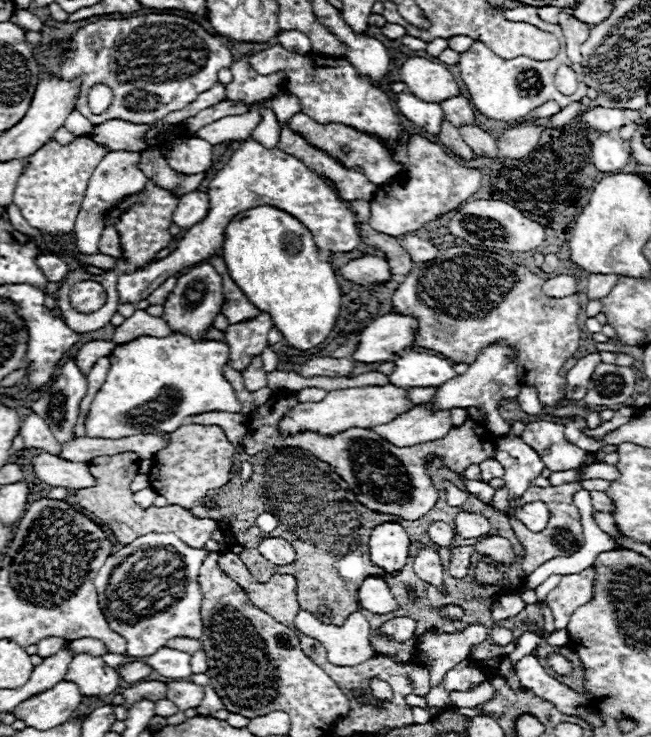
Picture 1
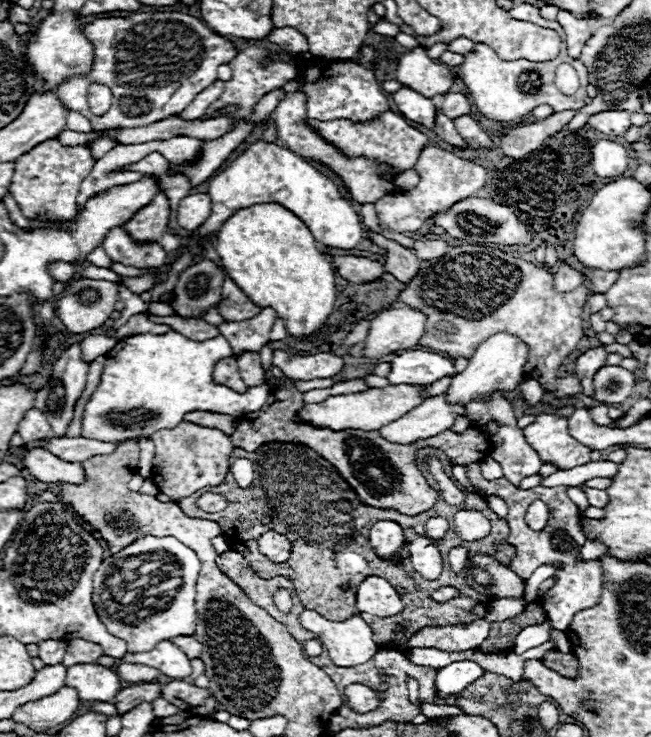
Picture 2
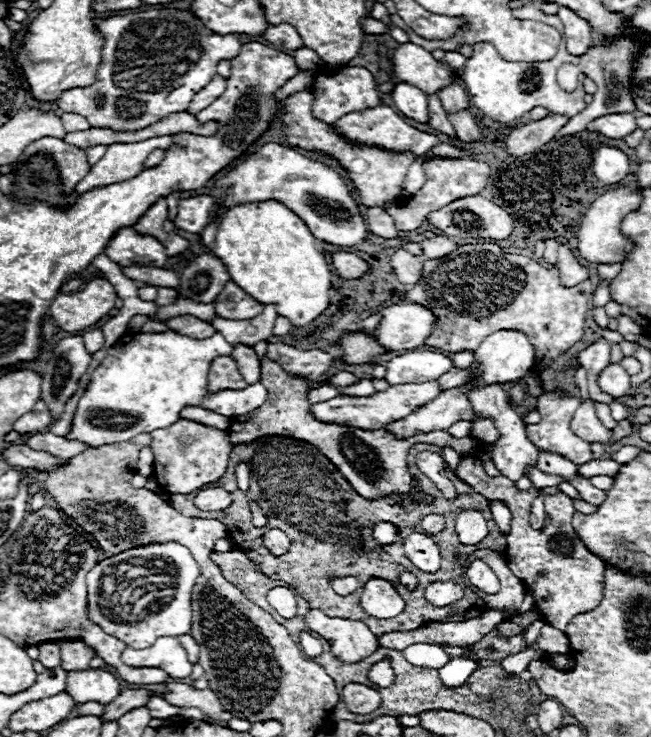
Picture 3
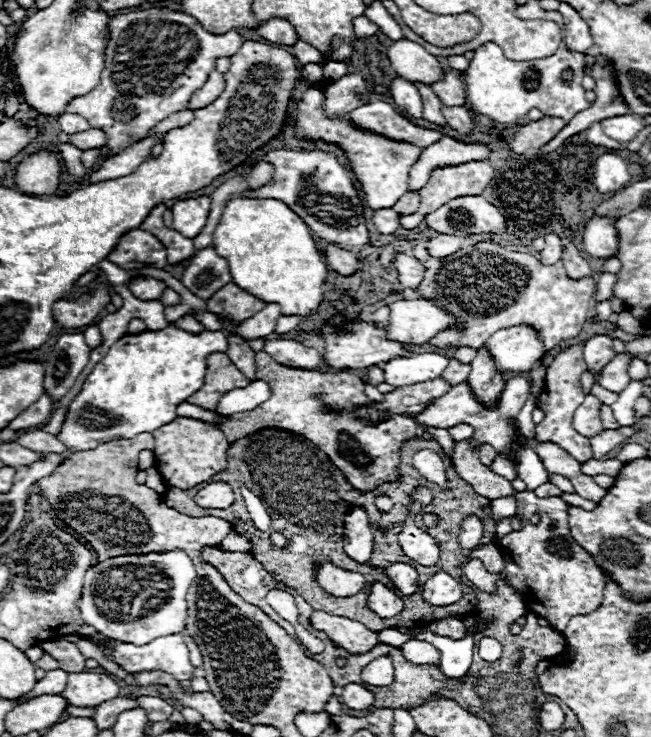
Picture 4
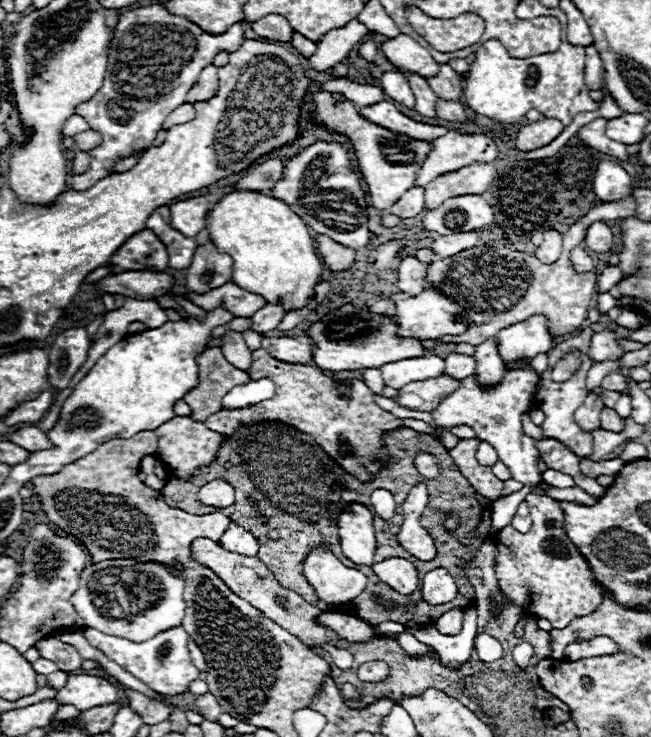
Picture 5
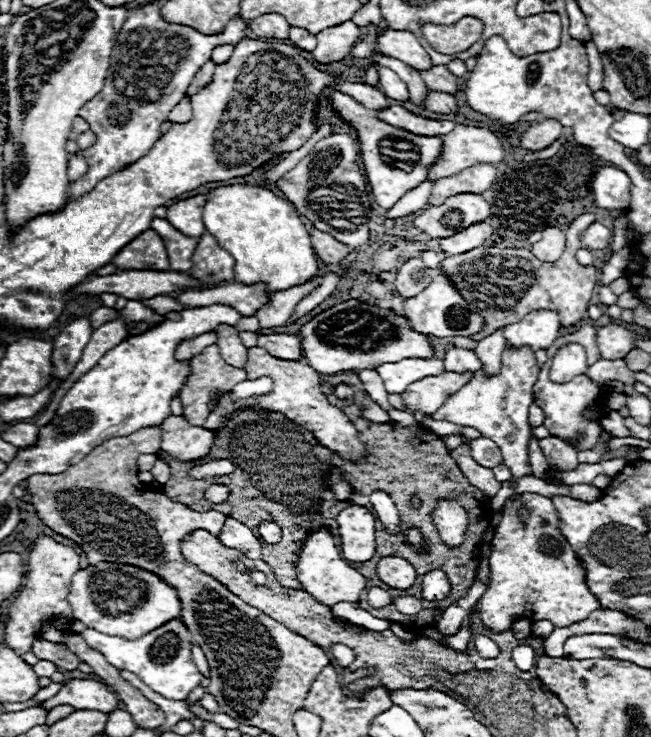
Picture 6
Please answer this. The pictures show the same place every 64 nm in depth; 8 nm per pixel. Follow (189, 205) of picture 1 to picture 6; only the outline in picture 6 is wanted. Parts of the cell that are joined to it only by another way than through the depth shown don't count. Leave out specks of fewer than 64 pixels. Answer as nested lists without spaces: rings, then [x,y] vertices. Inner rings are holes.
[[[192,196],[188,200],[180,200],[168,208],[166,220],[182,234],[198,238],[206,232],[204,222],[202,222],[204,204],[206,204],[204,196]]]

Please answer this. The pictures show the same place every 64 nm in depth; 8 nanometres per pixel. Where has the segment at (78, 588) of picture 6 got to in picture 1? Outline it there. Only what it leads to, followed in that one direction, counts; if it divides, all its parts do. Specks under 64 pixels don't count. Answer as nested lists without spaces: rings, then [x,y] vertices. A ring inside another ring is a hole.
[[[144,534],[108,556],[94,578],[94,586],[108,626],[128,642],[126,654],[152,654],[170,638],[202,636],[198,570],[204,556],[206,550],[190,548],[174,534]],[[102,592],[104,596],[100,596]]]

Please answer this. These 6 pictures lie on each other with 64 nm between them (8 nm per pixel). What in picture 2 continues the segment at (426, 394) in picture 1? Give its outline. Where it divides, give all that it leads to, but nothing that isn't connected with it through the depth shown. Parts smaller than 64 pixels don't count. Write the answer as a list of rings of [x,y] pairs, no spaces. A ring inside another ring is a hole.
[[[444,376],[444,378],[436,380],[436,382],[428,388],[428,396],[434,396],[434,394],[442,394],[442,392],[446,392],[446,390],[450,388],[452,378],[454,378],[454,376]]]

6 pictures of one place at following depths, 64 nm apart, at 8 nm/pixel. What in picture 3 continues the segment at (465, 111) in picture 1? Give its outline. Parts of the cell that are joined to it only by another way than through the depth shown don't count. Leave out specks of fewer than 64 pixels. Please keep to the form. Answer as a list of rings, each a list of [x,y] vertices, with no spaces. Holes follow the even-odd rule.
[[[452,82],[450,86],[438,90],[436,96],[440,98],[440,102],[442,102],[442,106],[444,106],[446,112],[464,110],[464,108],[468,108],[468,104],[470,104],[466,90],[464,90],[460,84],[456,84],[456,82]]]

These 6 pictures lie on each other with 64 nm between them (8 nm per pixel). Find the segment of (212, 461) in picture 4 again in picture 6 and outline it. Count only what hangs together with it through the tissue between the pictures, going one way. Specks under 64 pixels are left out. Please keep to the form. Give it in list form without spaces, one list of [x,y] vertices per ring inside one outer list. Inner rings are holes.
[[[168,416],[162,422],[162,444],[160,448],[178,460],[204,458],[214,440],[212,430],[202,426],[190,426],[182,416]]]

